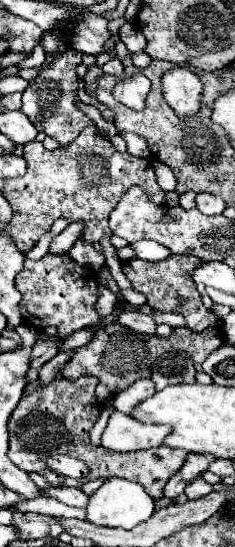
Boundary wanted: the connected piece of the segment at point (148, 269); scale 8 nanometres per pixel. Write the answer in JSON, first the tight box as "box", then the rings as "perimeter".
{"box":[122,255,218,333],"perimeter":[[[170,255],[168,259],[162,261],[142,261],[142,259],[128,259],[122,263],[124,275],[130,279],[132,289],[146,295],[148,305],[160,311],[172,311],[180,313],[186,319],[188,329],[202,333],[208,327],[218,323],[218,317],[208,311],[202,303],[202,297],[196,297],[196,285],[192,281],[194,271],[202,265],[204,261],[194,257],[194,255]]]}

